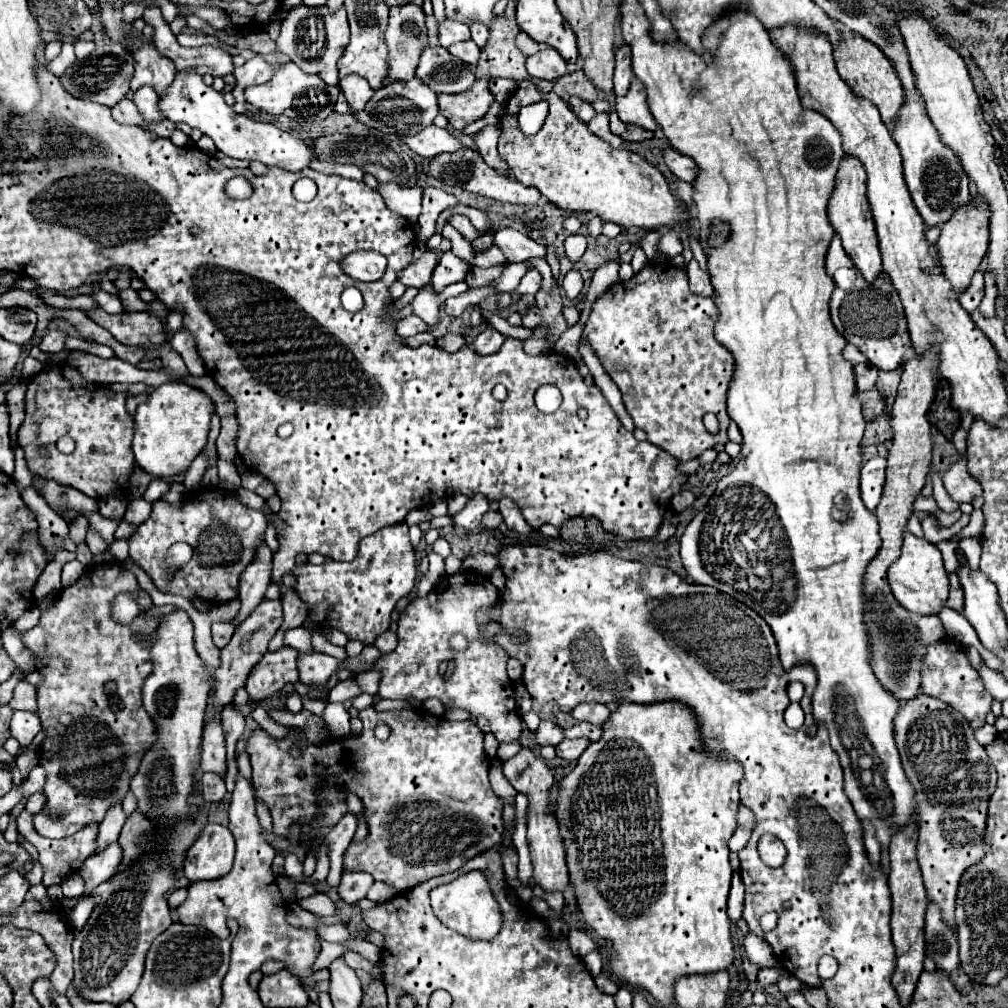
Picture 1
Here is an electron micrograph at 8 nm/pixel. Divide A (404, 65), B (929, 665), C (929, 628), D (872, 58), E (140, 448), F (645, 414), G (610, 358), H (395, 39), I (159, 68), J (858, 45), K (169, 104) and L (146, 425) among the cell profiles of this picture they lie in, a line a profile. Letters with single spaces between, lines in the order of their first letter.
A H
B
C
D J
E L
F G
I
K

